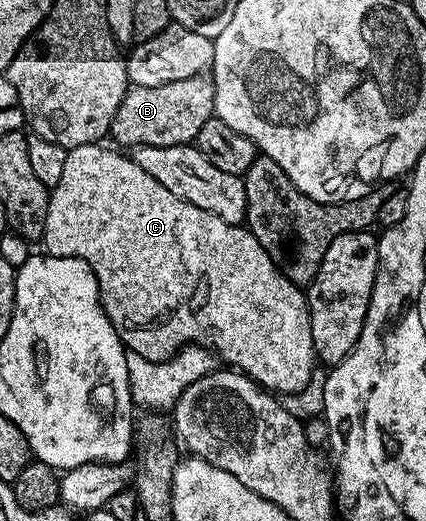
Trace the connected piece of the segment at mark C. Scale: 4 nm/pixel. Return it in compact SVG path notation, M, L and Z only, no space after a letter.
M94 144L75 146L69 150L67 164L63 168L63 177L59 179L57 186L52 187L49 196L47 224L43 239L44 249L55 256L82 258L87 260L87 264L91 264L99 284L101 306L107 312L111 324L120 334L121 341L126 347L146 357L147 360L162 362L172 358L186 344L196 344L208 347L222 363L249 375L258 386L265 387L274 395L299 394L301 389L307 388L315 370L315 355L311 340L311 320L306 291L281 274L281 269L273 263L271 256L263 248L263 244L259 244L259 240L255 240L255 236L244 225L225 223L219 216L204 211L203 208L197 208L185 199L180 199L179 196L175 196L159 184L159 181L155 180L150 173L145 172L139 164L133 162L128 153L117 148L112 149L108 150L105 144Z

